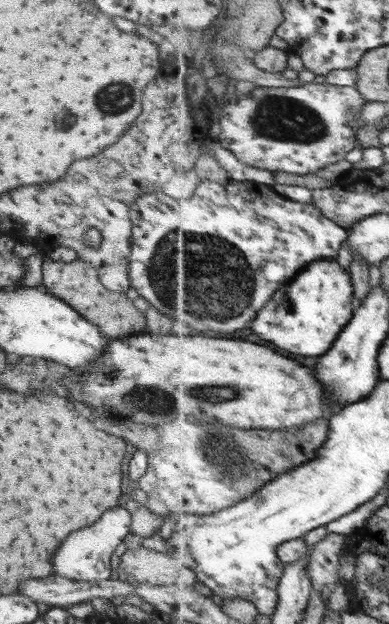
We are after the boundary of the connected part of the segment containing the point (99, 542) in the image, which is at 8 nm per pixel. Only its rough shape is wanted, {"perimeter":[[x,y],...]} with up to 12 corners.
{"perimeter":[[129,510],[73,531],[53,555],[59,577],[103,581],[129,533]]}

